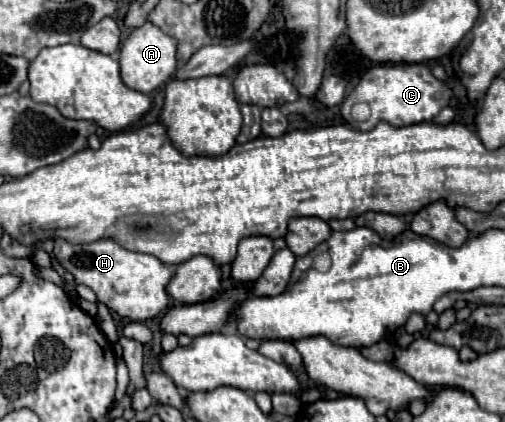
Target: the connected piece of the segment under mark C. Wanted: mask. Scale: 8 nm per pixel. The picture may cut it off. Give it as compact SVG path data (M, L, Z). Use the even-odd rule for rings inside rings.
M383 63L367 70L355 90L345 98L341 106L343 118L357 130L371 130L377 122L389 122L391 126L409 126L413 122L433 120L453 98L451 88L437 80L426 64ZM355 102L367 102L371 116L367 122L353 122L351 106Z

